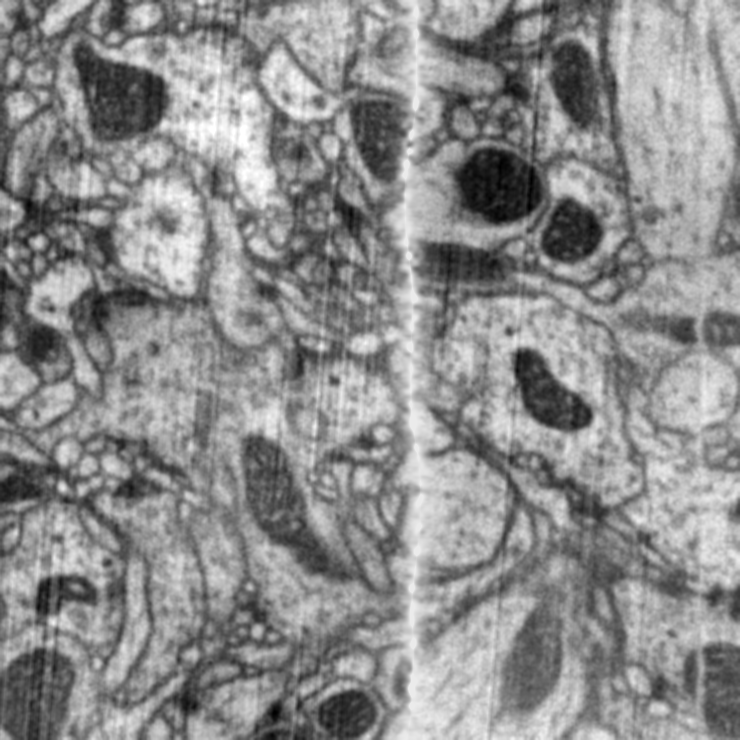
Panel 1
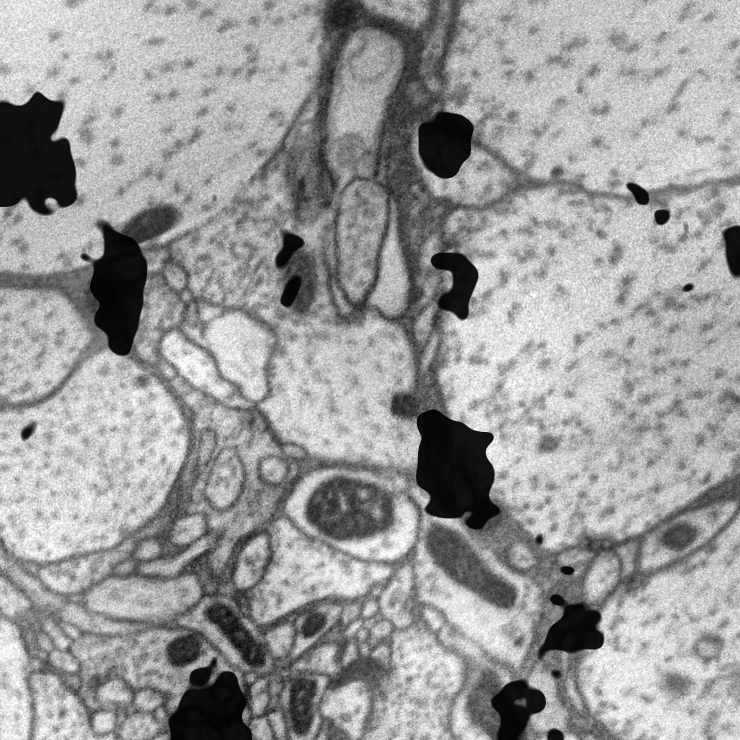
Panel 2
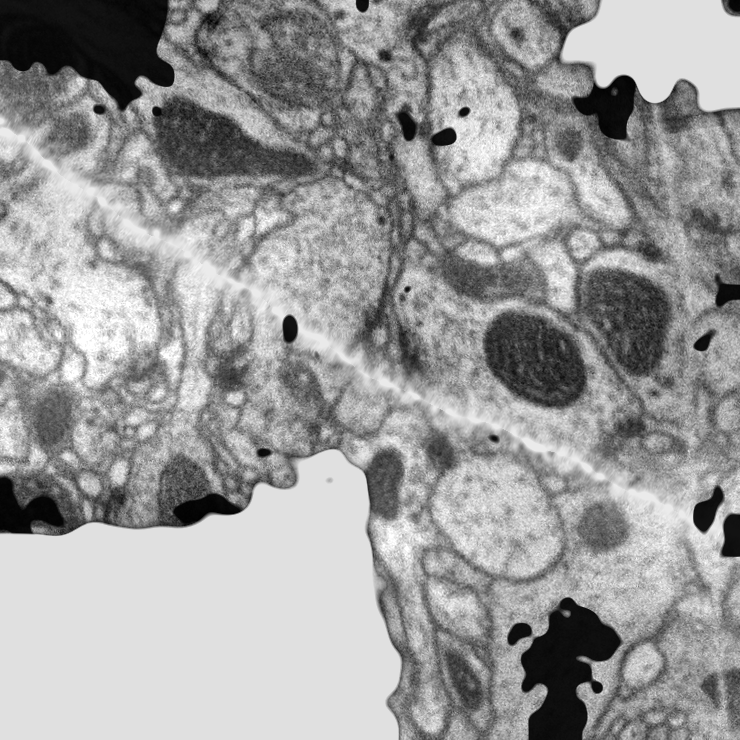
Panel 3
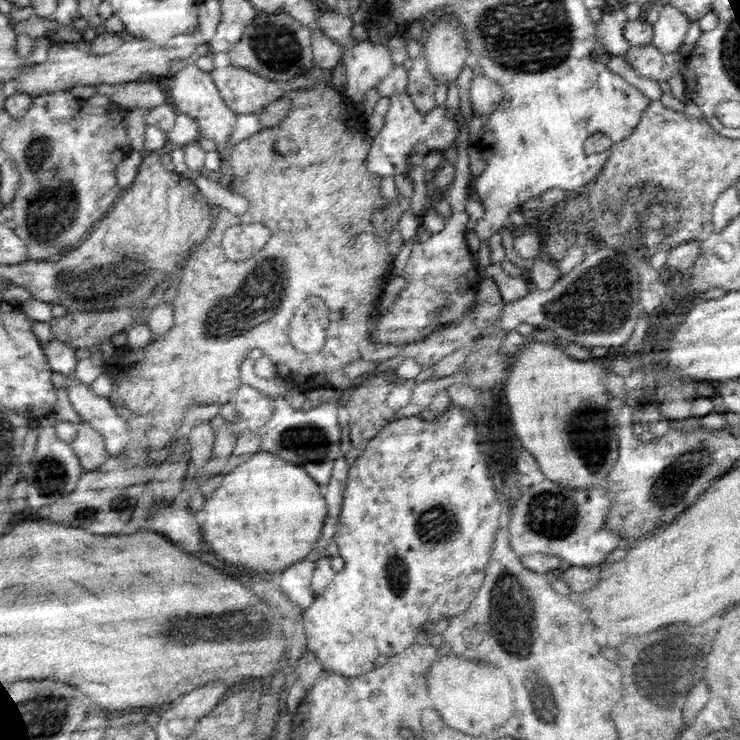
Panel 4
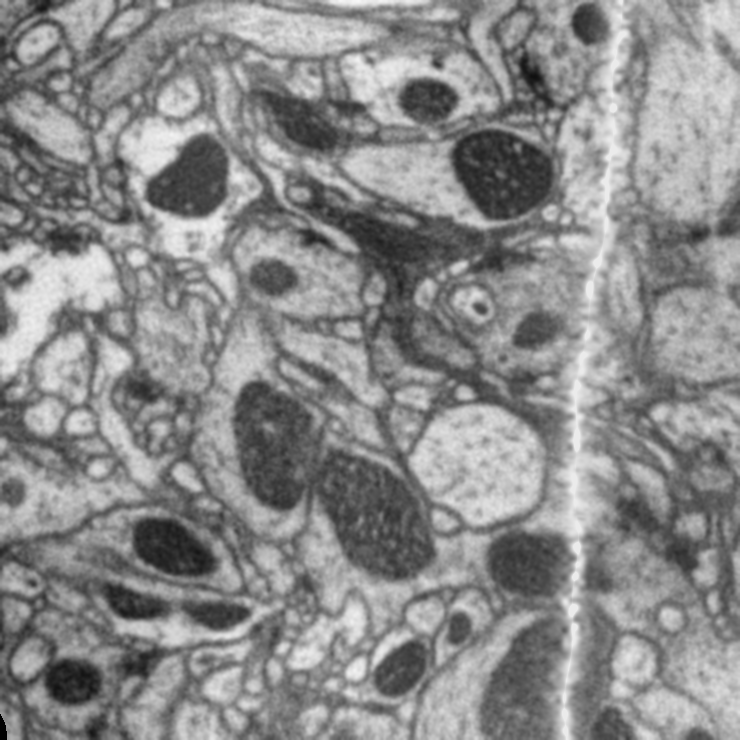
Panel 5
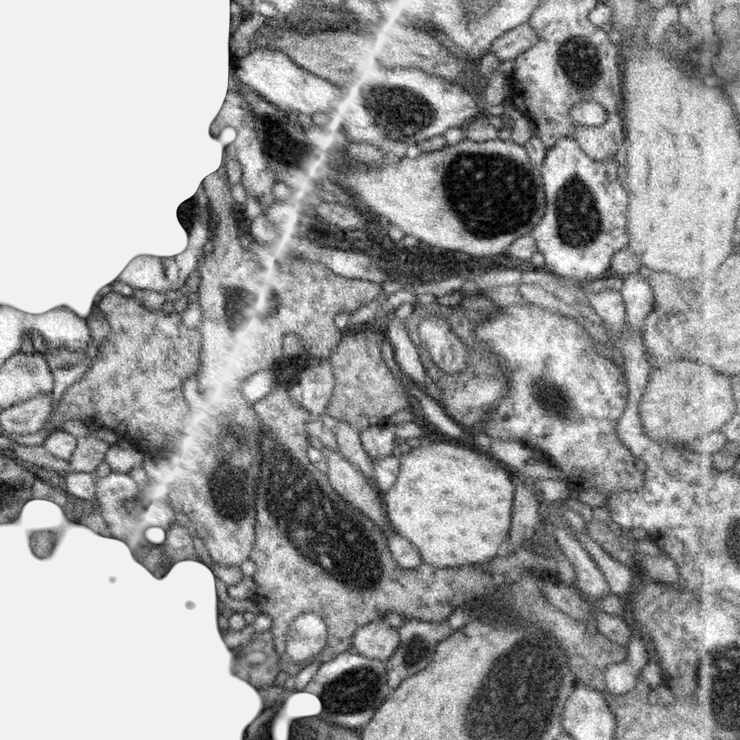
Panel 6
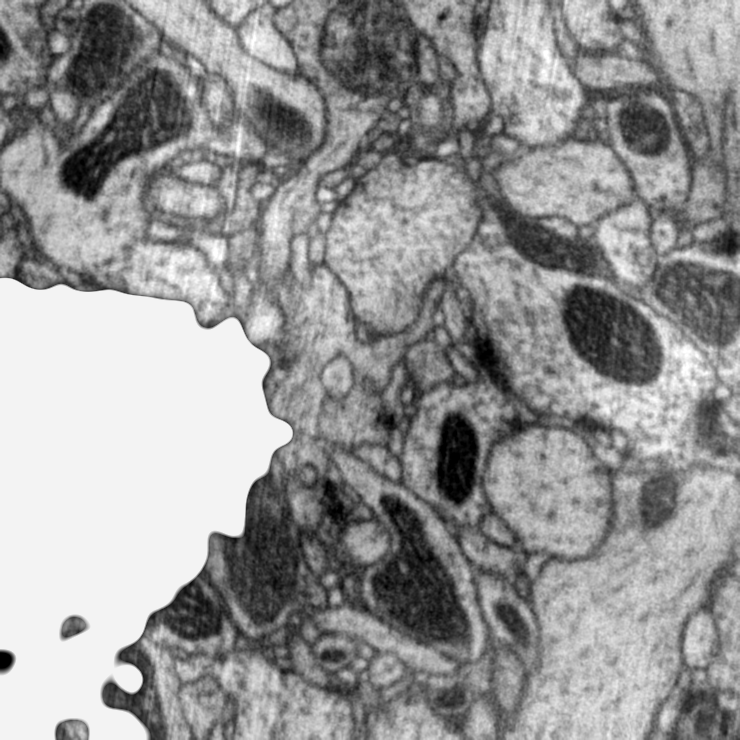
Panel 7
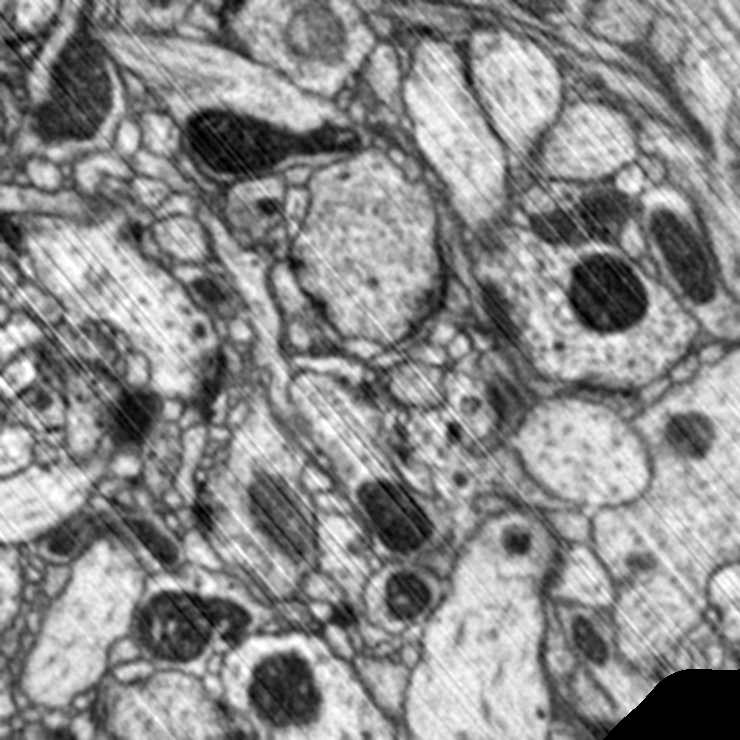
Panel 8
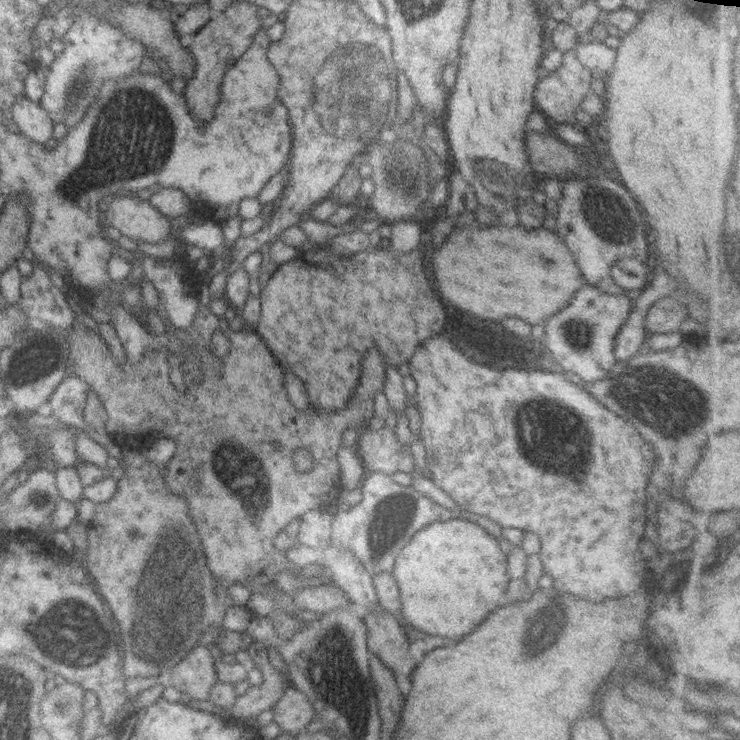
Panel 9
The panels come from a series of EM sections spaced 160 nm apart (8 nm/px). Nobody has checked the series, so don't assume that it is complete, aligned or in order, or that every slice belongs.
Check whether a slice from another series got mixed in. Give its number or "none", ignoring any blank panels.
2

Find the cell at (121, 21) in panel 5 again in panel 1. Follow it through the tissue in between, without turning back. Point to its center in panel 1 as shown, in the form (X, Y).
(141, 17)

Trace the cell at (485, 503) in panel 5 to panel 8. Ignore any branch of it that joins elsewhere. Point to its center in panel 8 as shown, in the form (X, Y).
(582, 451)

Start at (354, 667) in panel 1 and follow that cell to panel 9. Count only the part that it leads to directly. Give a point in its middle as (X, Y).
(294, 713)

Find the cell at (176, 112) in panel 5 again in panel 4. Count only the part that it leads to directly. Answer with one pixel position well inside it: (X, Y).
(484, 97)

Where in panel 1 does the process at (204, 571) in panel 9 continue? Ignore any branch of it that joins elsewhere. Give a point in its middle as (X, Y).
(146, 514)

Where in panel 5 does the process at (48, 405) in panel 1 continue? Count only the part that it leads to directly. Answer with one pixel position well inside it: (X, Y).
(44, 418)

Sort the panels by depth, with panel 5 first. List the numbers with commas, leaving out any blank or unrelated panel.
5, 6, 1, 4, 9, 7, 3, 8

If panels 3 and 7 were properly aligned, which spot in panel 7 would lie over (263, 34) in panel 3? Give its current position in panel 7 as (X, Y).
(339, 24)

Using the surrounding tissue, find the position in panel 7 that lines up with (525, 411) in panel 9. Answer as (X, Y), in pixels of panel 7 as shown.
(574, 305)

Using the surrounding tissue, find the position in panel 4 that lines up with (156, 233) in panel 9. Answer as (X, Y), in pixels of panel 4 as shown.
(437, 100)

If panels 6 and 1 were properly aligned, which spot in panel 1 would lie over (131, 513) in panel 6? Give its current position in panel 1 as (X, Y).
(133, 513)

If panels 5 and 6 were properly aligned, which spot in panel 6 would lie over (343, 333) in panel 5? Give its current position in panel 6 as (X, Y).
(315, 357)

